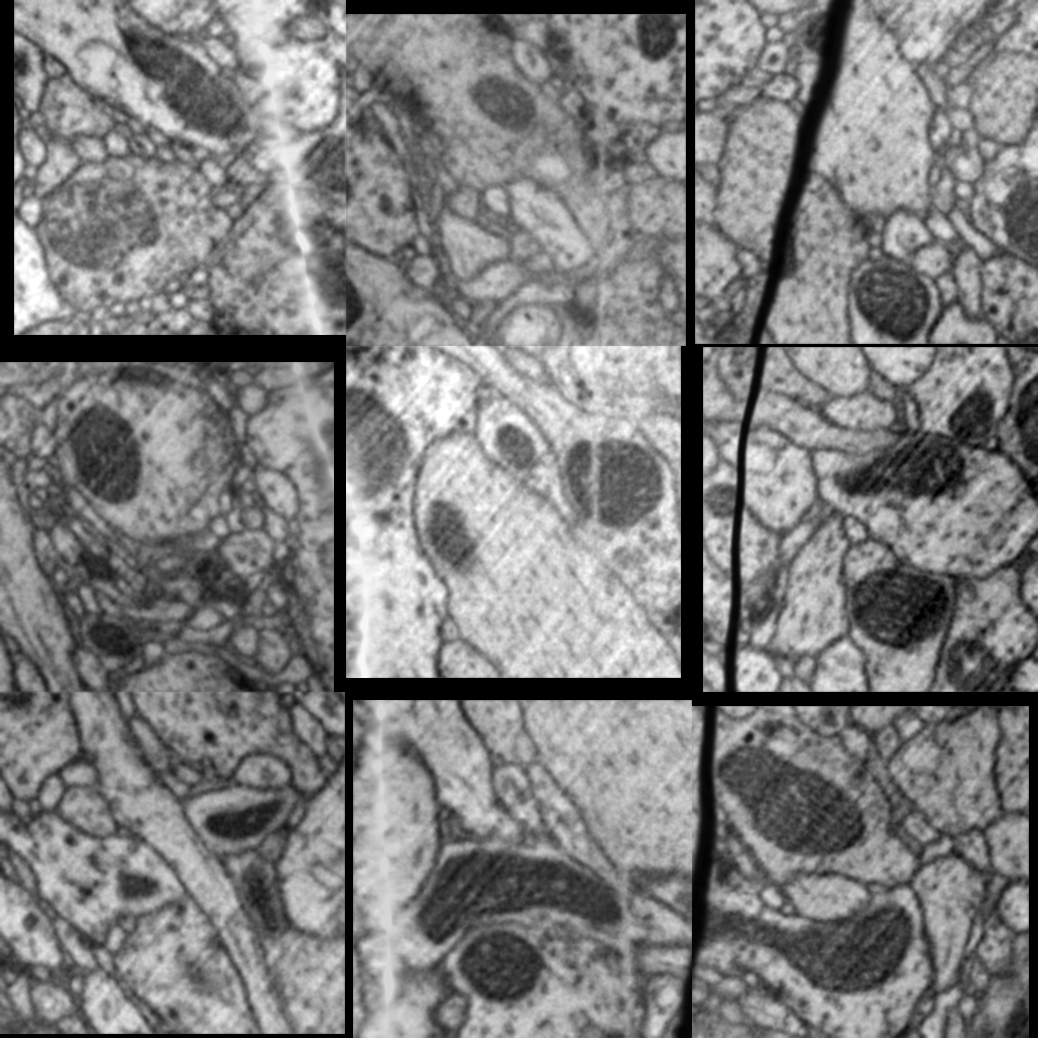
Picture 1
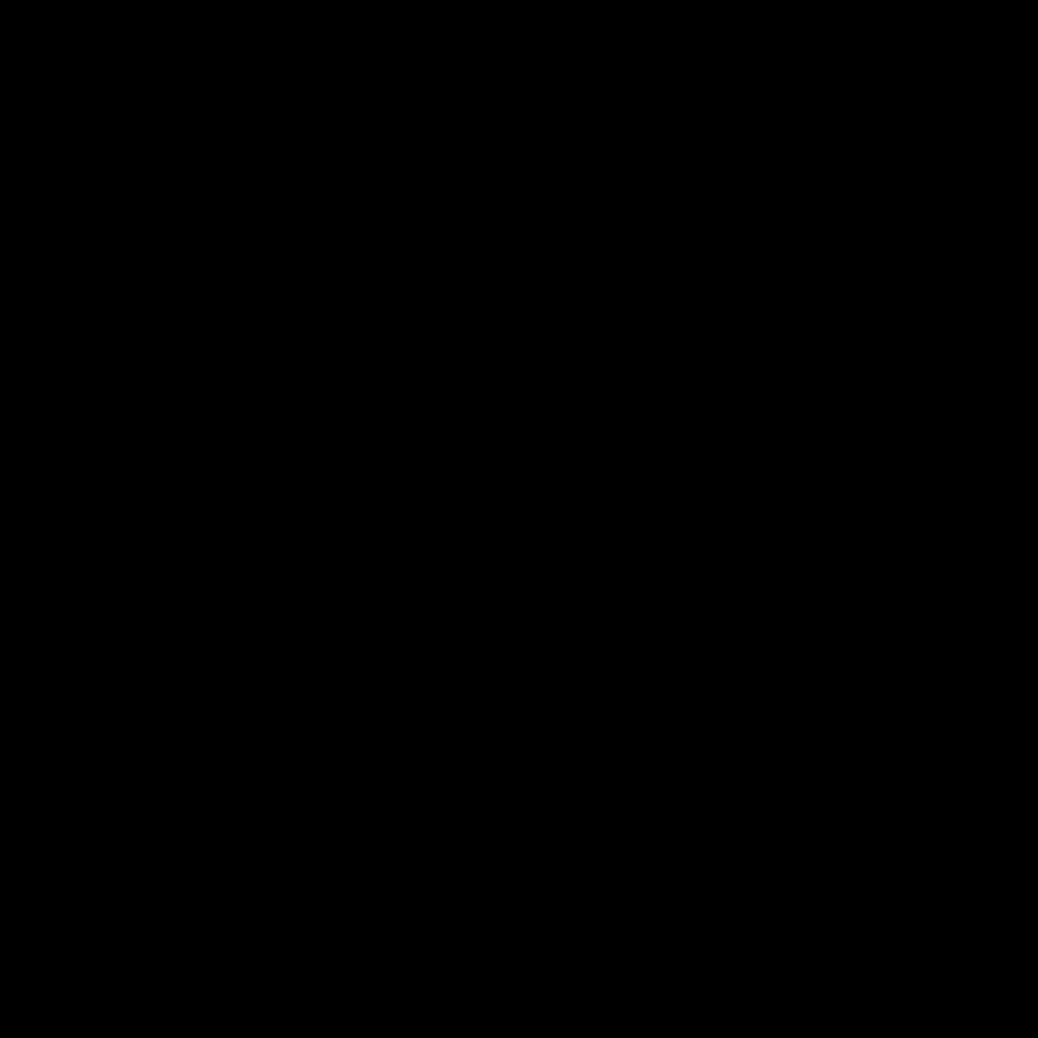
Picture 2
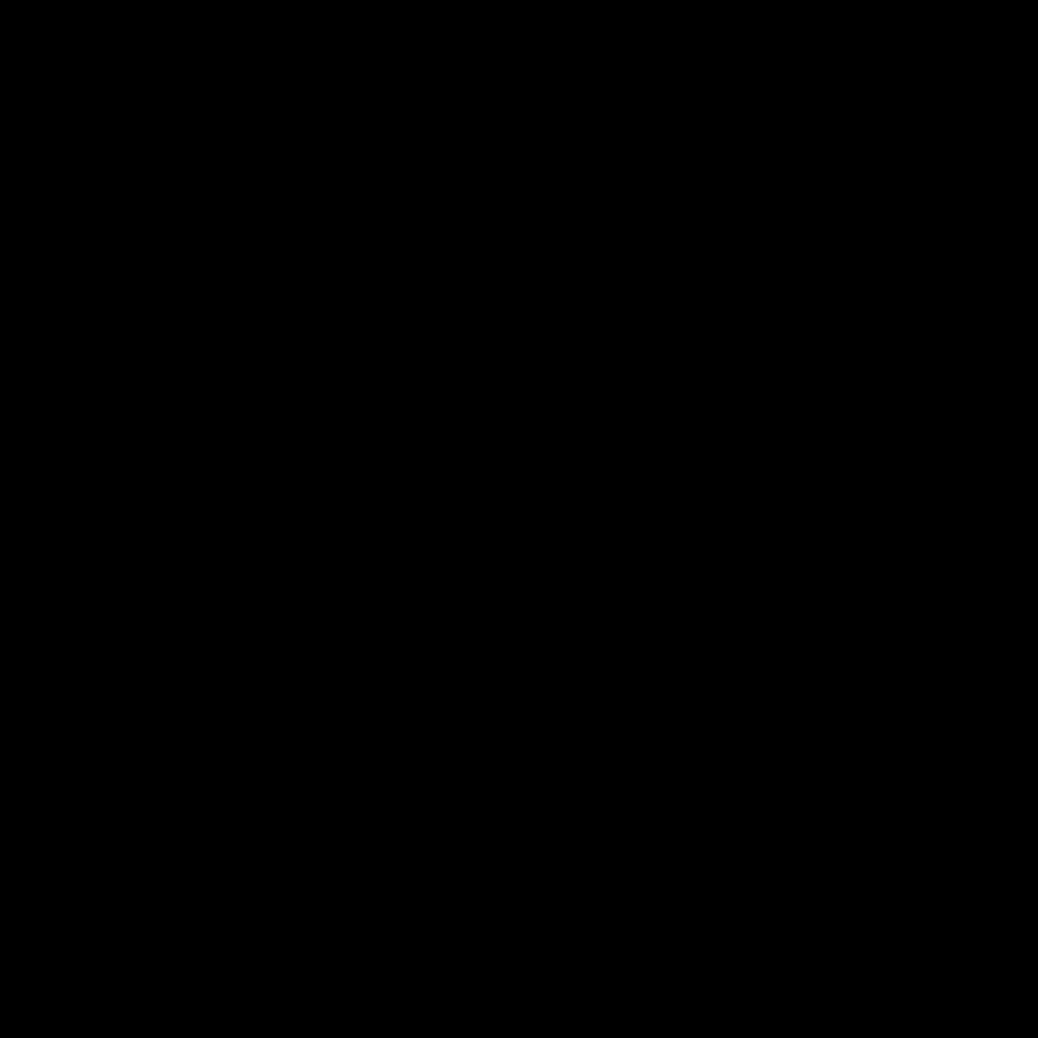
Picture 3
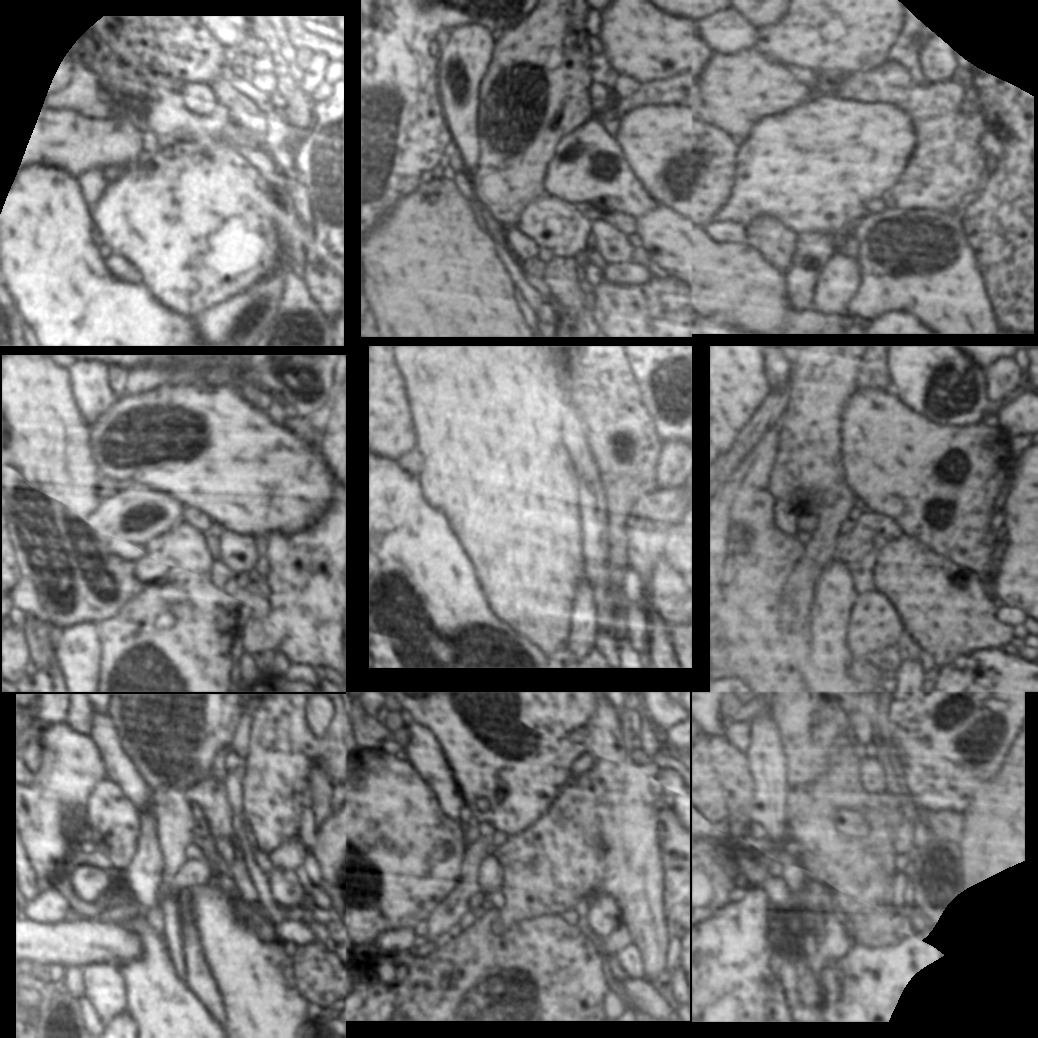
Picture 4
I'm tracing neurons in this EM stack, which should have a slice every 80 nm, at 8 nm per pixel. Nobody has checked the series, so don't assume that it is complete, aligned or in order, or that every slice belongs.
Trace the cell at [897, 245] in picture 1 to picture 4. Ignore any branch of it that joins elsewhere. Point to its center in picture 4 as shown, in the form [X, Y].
[1022, 414]

